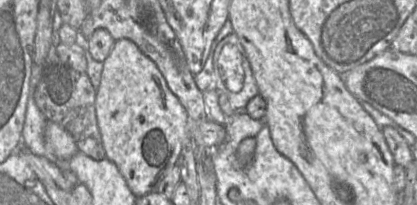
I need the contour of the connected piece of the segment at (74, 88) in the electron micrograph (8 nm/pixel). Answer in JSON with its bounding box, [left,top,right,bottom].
[35,58,106,161]

